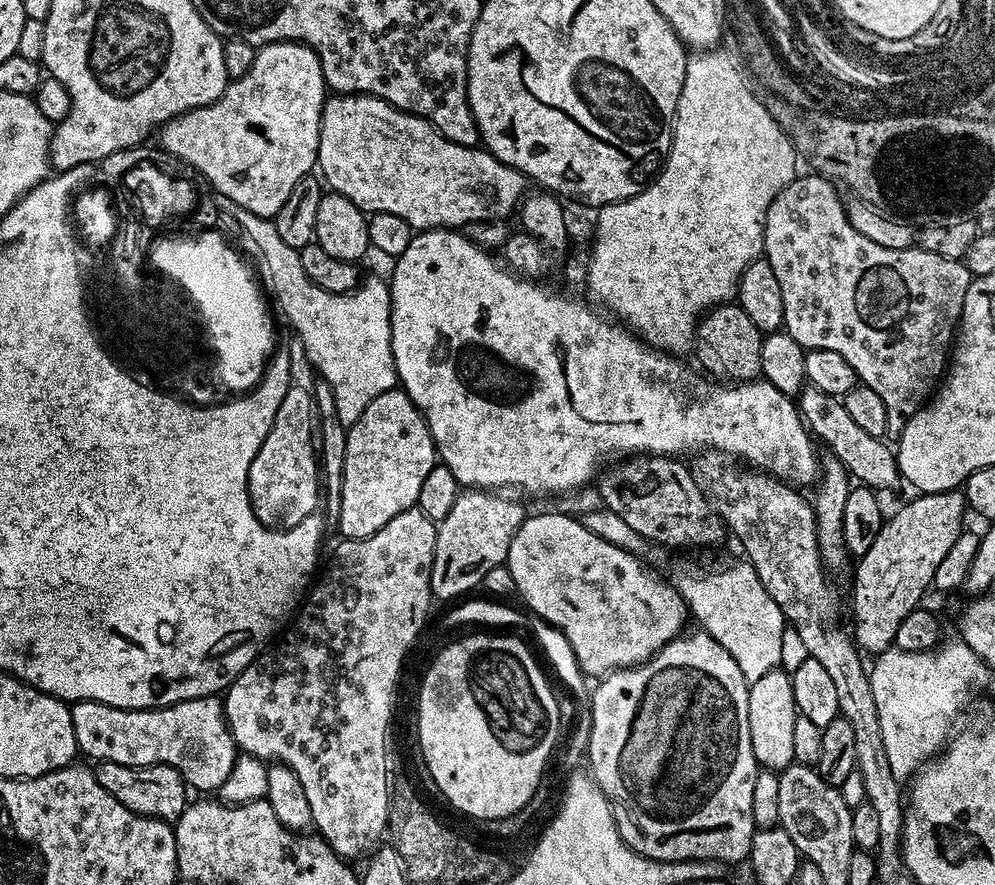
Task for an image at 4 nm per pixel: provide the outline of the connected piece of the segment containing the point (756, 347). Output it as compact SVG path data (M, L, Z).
M739 303L718 304L704 313L696 329L694 352L700 355L700 364L709 372L709 377L724 382L751 382L760 376L764 337L765 333L750 322L746 310L742 310Z

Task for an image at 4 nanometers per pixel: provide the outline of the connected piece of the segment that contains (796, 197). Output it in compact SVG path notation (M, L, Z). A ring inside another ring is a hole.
M808 174L803 179L797 178L791 184L785 186L774 198L772 205L768 207L768 213L764 219L764 251L763 255L774 266L774 275L778 277L778 286L782 286L782 306L784 307L784 328L804 349L817 348L818 350L834 350L834 354L842 354L850 366L854 366L854 374L857 381L870 390L875 390L882 402L886 402L886 414L888 415L889 433L899 433L904 423L914 415L918 409L928 403L930 397L937 391L942 377L946 372L946 365L950 360L950 353L954 348L954 337L958 332L962 306L966 298L966 290L973 282L972 271L968 269L964 260L951 260L942 258L942 254L927 252L922 246L903 248L902 250L890 250L886 246L880 246L866 238L859 227L848 221L844 213L844 204L836 193L837 185L831 179L819 174Z

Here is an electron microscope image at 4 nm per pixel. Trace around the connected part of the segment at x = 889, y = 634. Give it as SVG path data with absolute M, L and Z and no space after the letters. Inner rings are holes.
M963 491L925 492L915 498L917 500L902 505L893 516L891 513L885 519L882 530L878 530L878 538L874 538L874 543L870 545L870 550L866 550L866 554L855 561L856 577L852 580L852 620L856 623L854 640L865 653L868 651L879 654L893 647L898 634L898 622L902 622L906 614L913 612L923 601L920 599L923 598L924 591L933 587L938 564L950 552L965 527L966 501Z

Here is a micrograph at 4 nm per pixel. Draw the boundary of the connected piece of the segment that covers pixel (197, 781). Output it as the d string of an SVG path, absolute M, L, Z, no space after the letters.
M219 695L194 698L165 708L115 708L97 700L78 700L71 705L71 709L77 749L83 755L85 752L93 756L93 761L113 760L122 766L165 764L178 770L185 785L192 790L197 788L200 794L215 793L230 776L230 770L234 770L238 749L228 729L224 701Z

